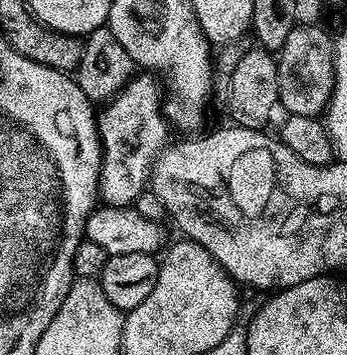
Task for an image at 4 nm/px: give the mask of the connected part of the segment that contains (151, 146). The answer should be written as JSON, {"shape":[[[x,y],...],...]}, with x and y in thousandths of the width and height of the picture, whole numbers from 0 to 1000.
{"shape":[[[398,208],[372,225],[372,237],[331,276],[300,293],[277,327],[280,380],[291,392],[291,485],[280,532],[294,575],[320,583],[383,583],[432,513],[441,459],[490,400],[493,349],[470,315],[470,251],[461,251],[450,231],[455,234],[455,225],[438,208]]]}

